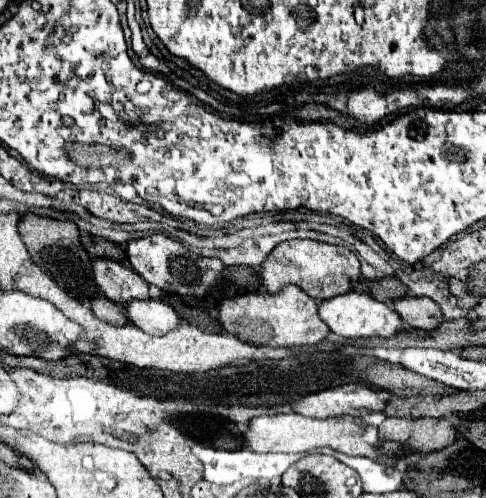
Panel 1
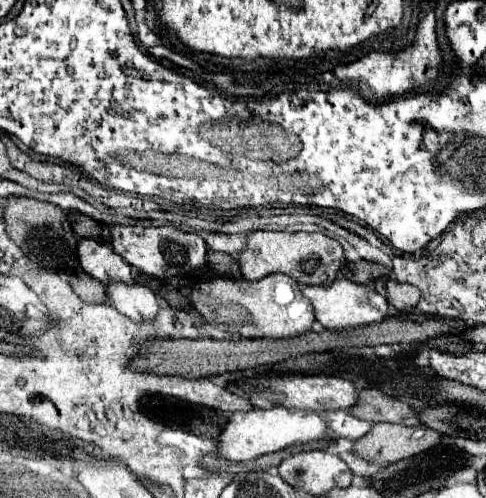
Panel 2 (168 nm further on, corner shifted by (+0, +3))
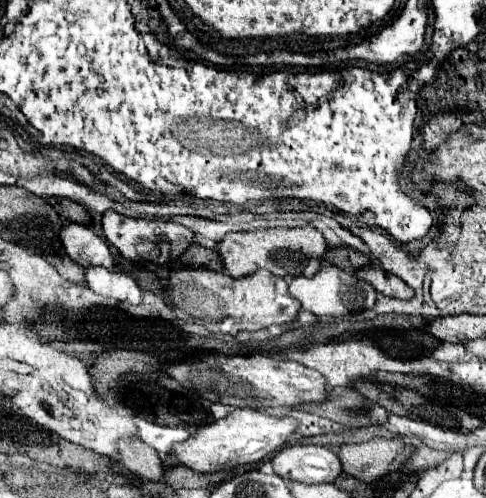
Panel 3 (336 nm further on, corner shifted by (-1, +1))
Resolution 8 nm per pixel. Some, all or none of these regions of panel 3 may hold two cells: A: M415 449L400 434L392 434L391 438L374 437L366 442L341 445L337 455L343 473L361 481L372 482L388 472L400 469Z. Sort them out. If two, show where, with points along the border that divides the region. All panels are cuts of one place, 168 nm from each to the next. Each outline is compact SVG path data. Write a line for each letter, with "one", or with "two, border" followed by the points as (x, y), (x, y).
A: one

